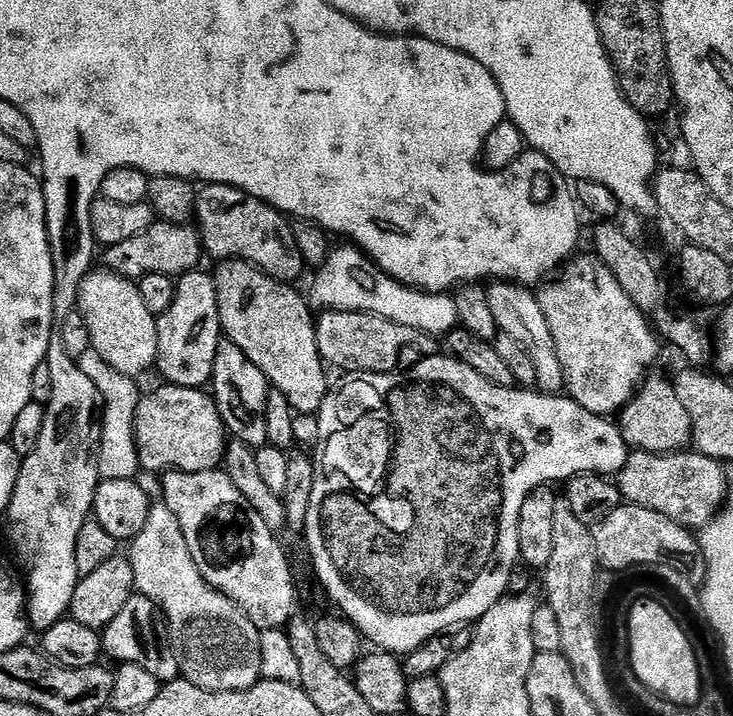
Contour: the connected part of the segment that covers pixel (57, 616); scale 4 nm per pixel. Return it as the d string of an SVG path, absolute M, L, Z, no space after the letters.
M53 331L48 347L47 364L50 366L50 379L54 386L54 395L46 406L42 438L34 454L23 457L18 486L14 486L14 498L10 502L6 519L9 520L8 536L16 547L18 555L28 567L26 588L30 595L26 600L27 616L33 629L42 634L50 626L69 615L74 598L74 590L80 579L78 566L74 562L74 545L78 542L78 530L93 515L92 503L96 497L96 488L100 485L100 443L102 442L102 401L98 386L86 378L86 374L77 361L66 354L66 345L62 342L62 331Z

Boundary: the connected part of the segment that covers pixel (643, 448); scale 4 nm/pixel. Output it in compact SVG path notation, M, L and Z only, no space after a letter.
M671 379L652 380L641 387L635 400L619 413L618 427L622 438L628 443L629 449L638 452L648 452L653 456L666 456L669 454L683 453L693 443L692 422L690 414L686 412L681 402L678 402L678 395L675 393L675 386Z

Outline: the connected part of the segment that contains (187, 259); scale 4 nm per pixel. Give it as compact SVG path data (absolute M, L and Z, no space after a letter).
M154 222L145 232L138 234L138 238L130 238L127 242L120 242L118 246L104 248L102 260L103 256L103 267L107 269L107 271L112 272L115 276L125 276L127 280L133 282L139 282L144 276L148 275L166 275L179 278L188 272L195 272L201 267L200 256L202 257L202 245L195 227Z

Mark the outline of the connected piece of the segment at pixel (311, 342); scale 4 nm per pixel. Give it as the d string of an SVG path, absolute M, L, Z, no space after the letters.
M232 260L225 261L219 265L220 268L217 272L214 272L214 279L216 281L216 289L218 290L218 314L220 315L220 327L223 335L234 342L234 346L238 346L238 350L242 350L242 354L246 354L246 358L250 358L250 362L254 362L254 366L258 366L258 370L262 370L262 374L268 380L269 385L273 389L276 388L281 397L288 401L289 407L292 408L293 413L302 416L311 416L319 413L320 407L323 404L323 400L326 399L330 391L330 384L328 384L329 373L326 371L326 365L324 360L320 357L320 351L318 350L318 342L316 341L316 322L317 317L312 316L312 312L308 309L308 304L299 296L295 291L297 290L293 285L282 284L280 281L270 278L261 271L260 268L256 268L252 264L245 263L244 260Z

